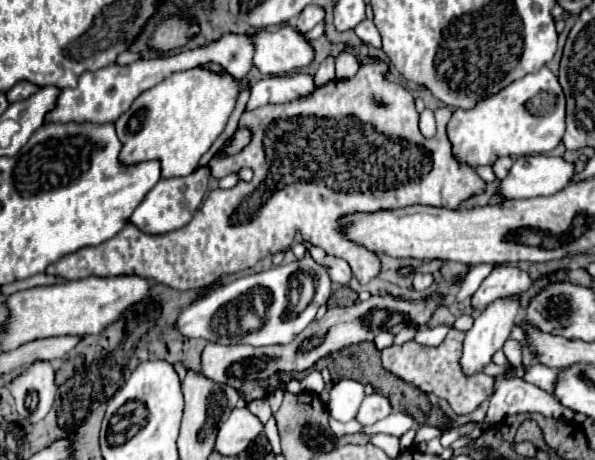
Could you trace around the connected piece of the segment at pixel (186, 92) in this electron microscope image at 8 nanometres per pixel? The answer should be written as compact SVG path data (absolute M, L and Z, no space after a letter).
M191 68L177 72L159 86L145 90L131 108L117 118L117 136L123 142L121 162L135 164L145 160L161 160L161 176L187 176L197 166L201 156L213 146L225 130L229 116L235 110L241 92L239 80L227 72L207 68Z

